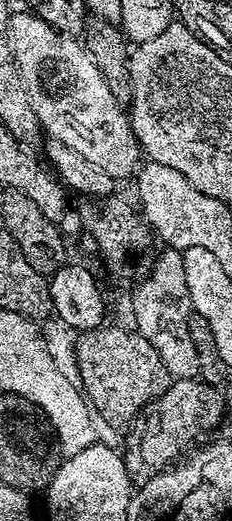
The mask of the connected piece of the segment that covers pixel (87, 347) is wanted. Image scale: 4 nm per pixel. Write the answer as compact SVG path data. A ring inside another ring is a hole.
M108 326L83 330L75 338L77 376L83 394L99 420L122 431L132 424L145 405L168 390L174 378L156 349L136 331Z

